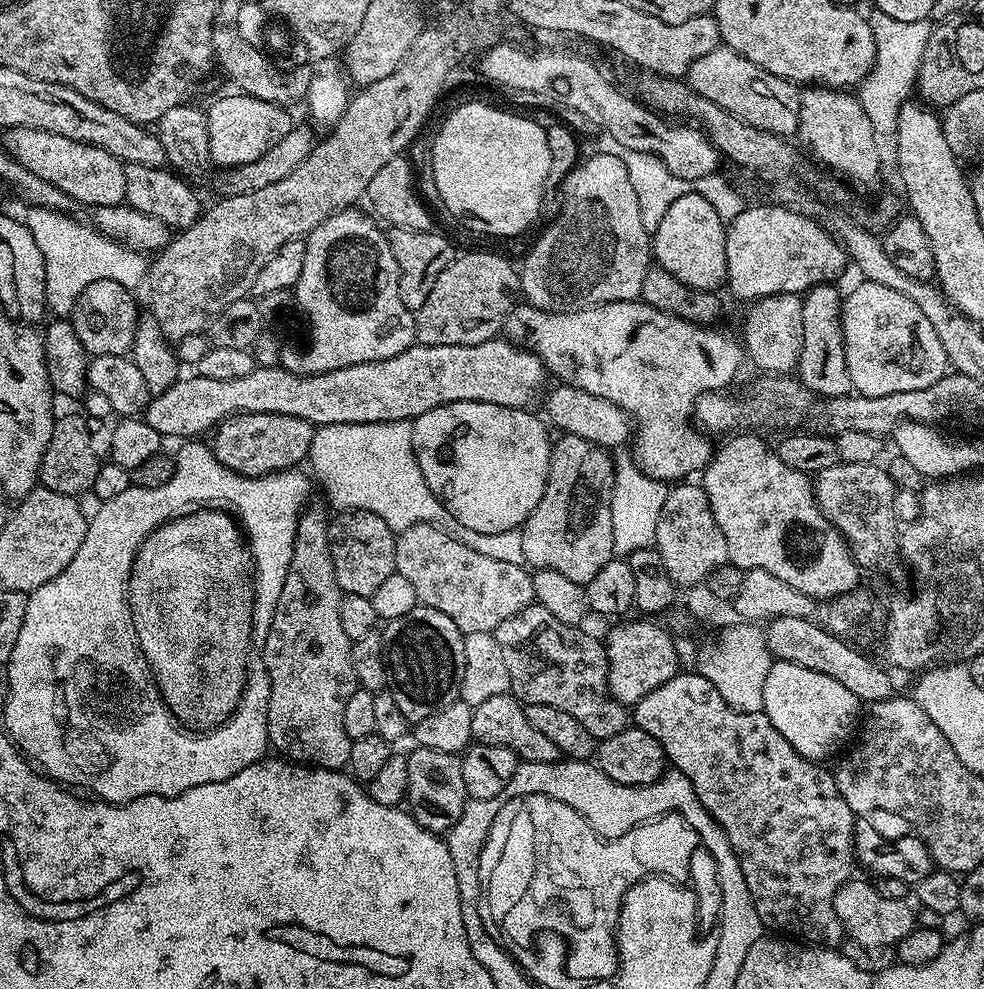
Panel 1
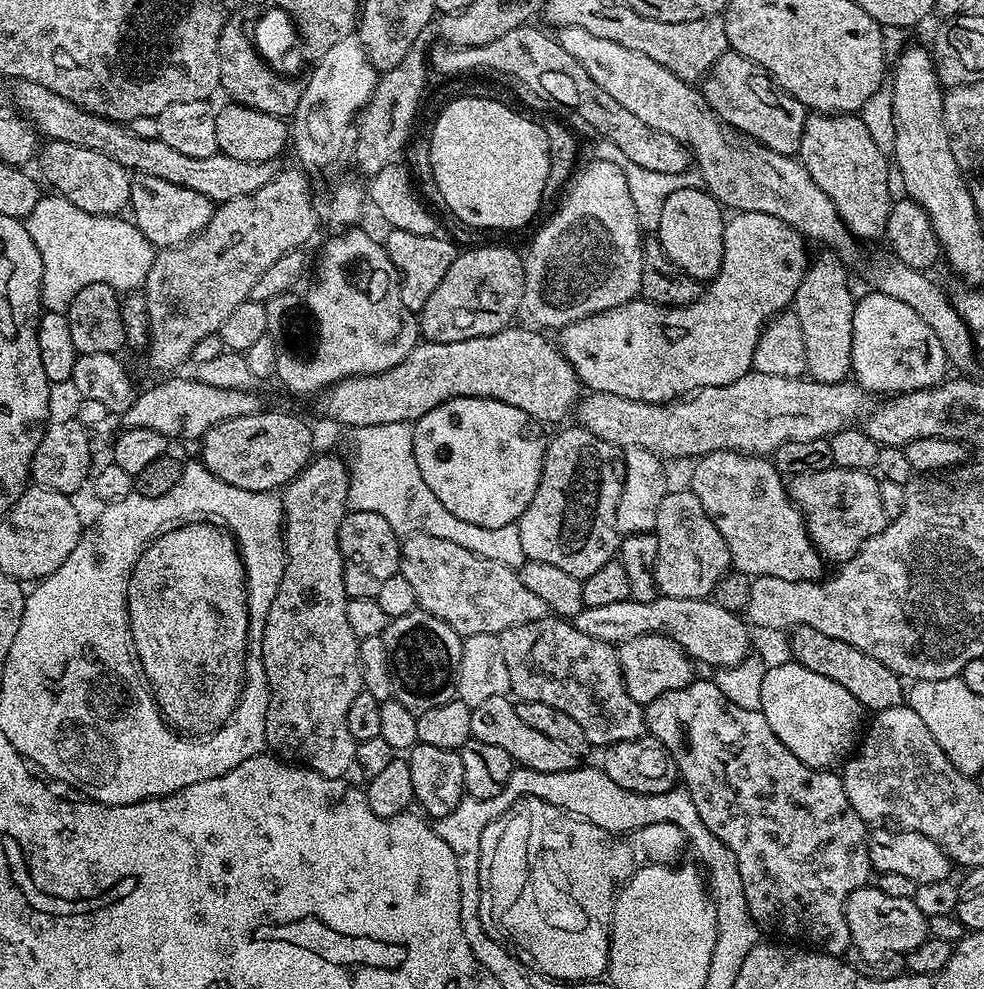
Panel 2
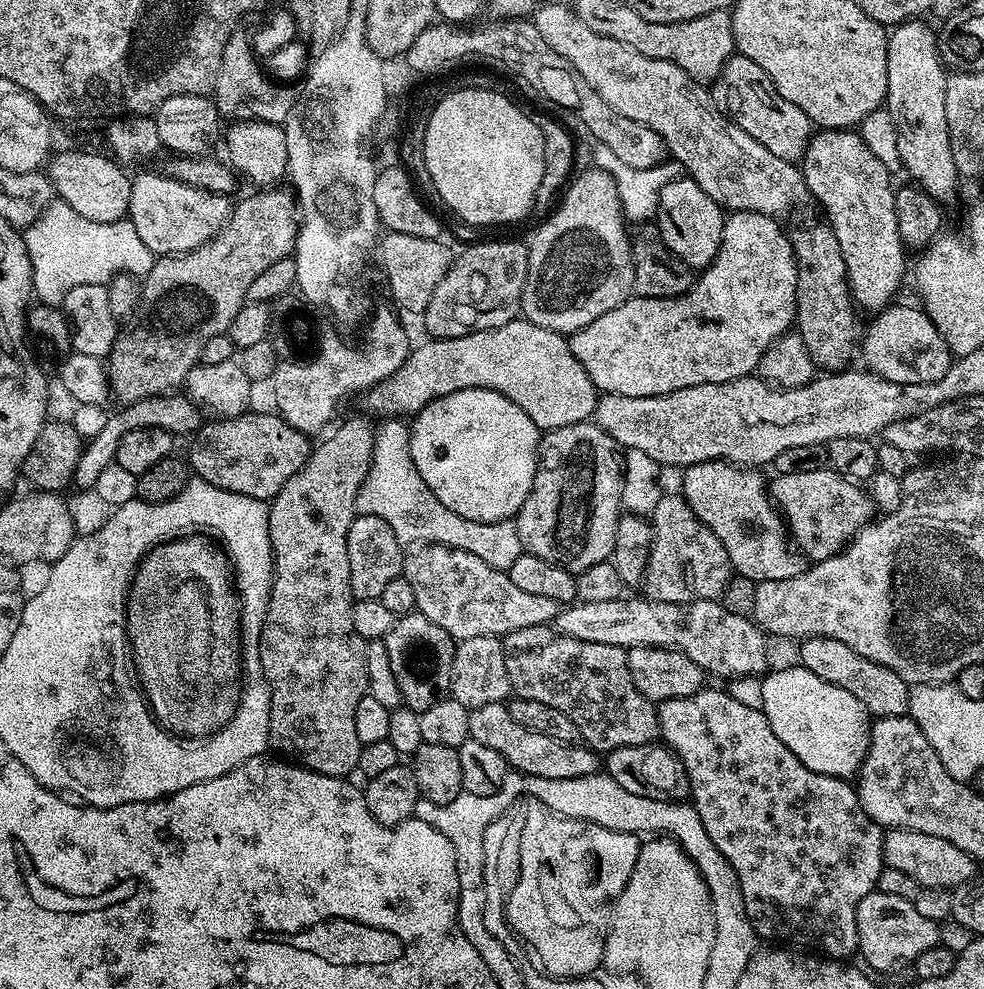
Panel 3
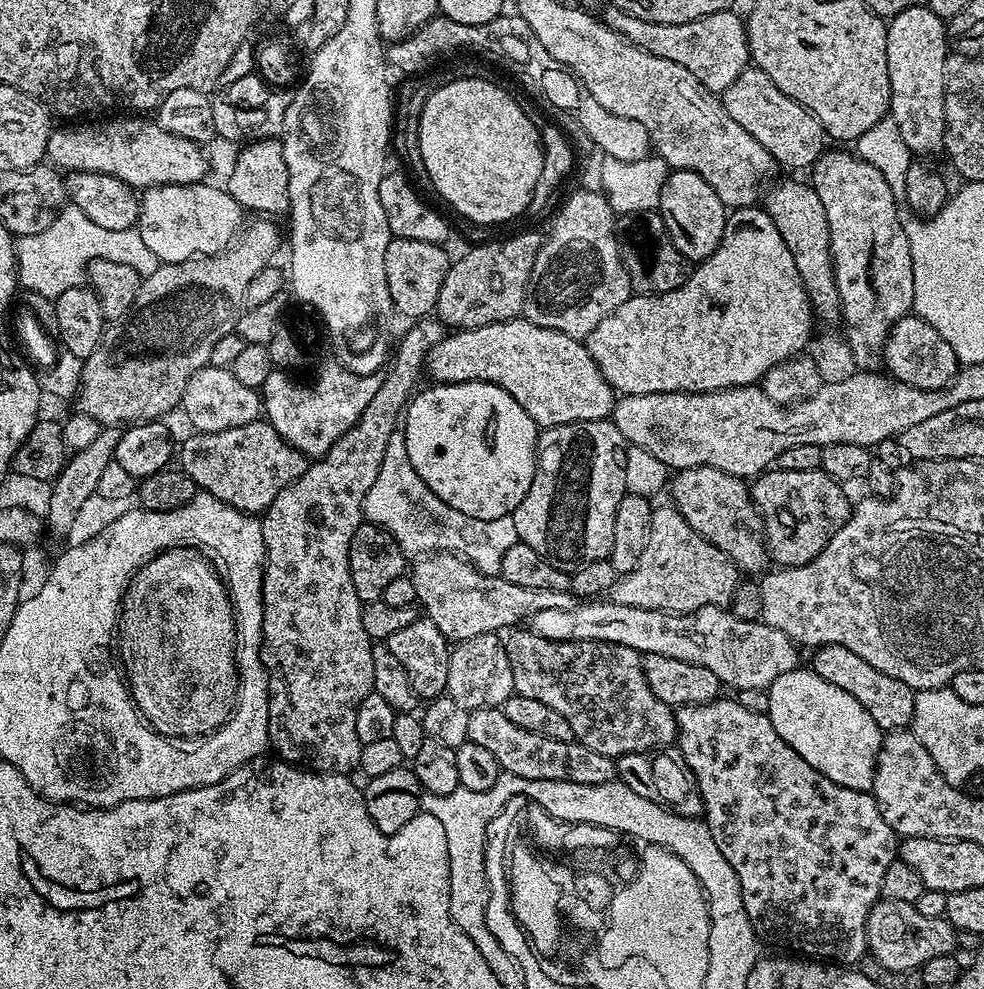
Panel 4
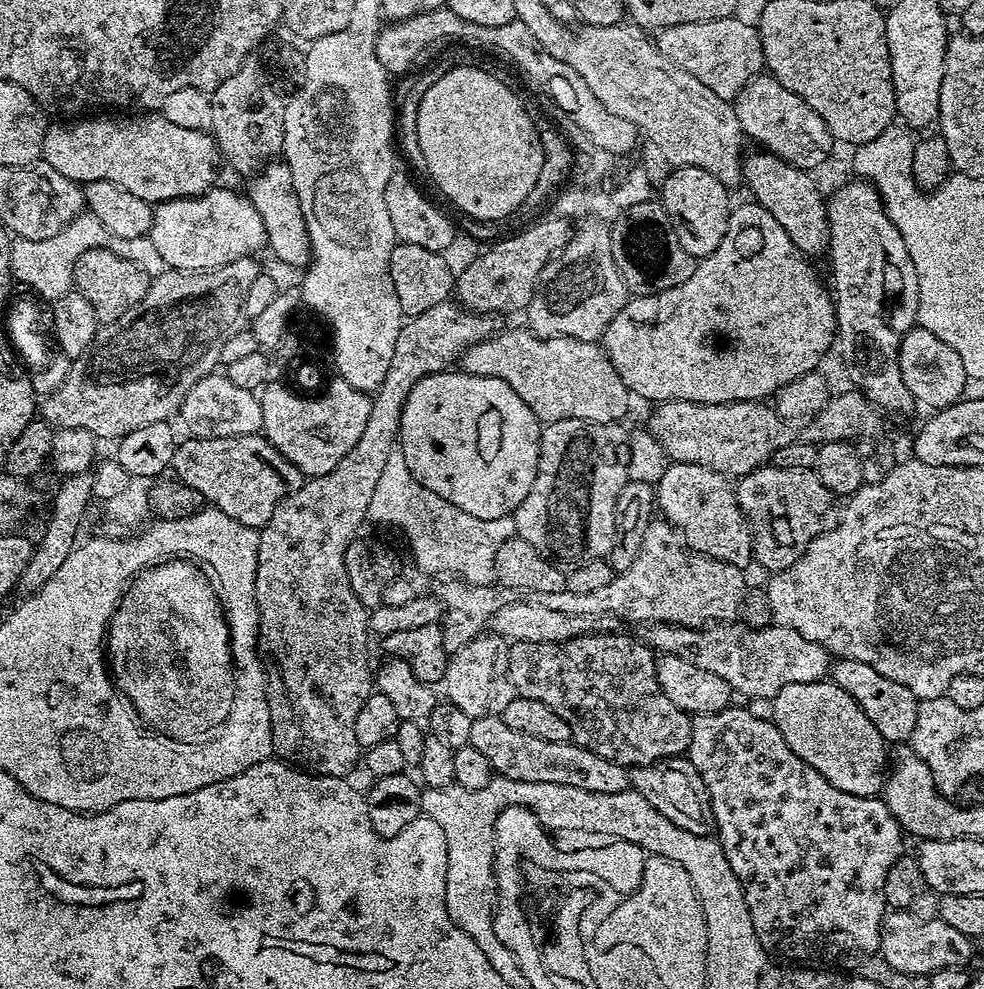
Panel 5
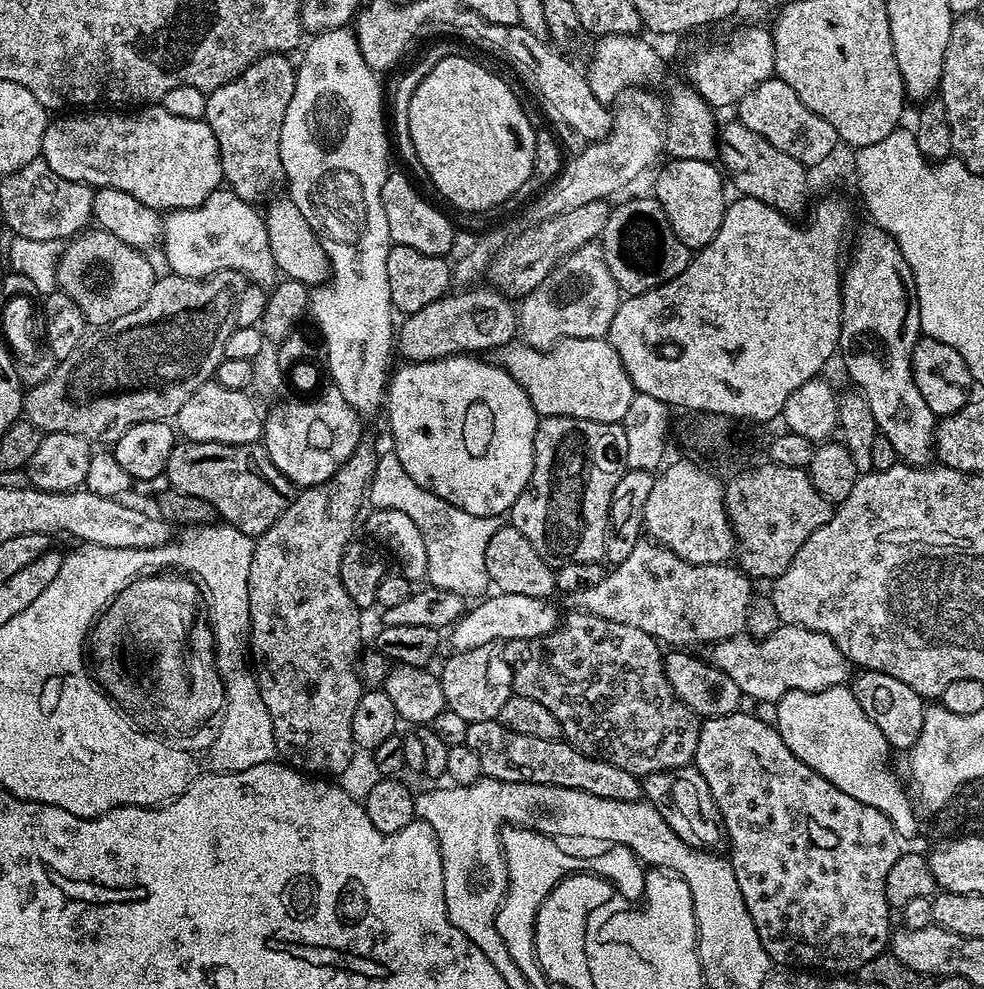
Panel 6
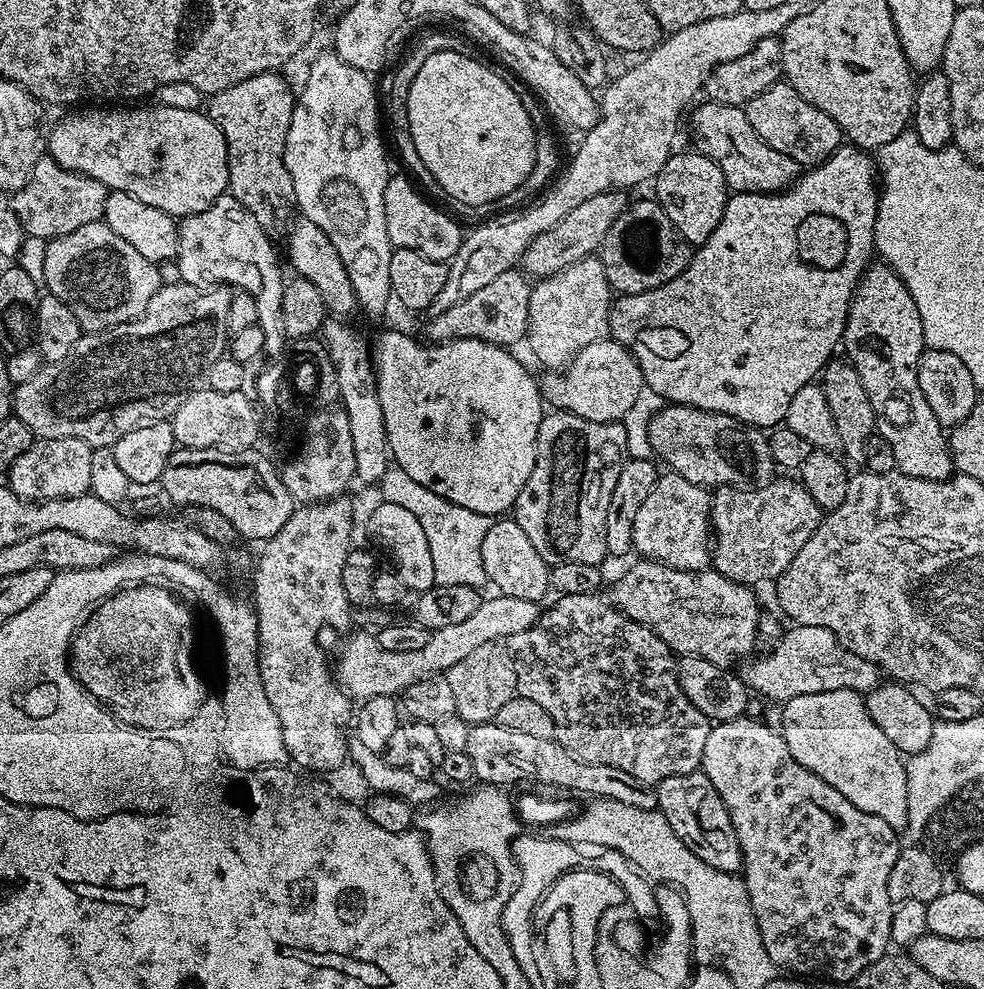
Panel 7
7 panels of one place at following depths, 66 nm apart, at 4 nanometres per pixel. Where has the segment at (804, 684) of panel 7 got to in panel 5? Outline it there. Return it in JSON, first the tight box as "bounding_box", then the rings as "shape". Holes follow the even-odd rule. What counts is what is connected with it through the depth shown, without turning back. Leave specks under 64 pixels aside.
{"bounding_box":[642,622,830,698],"shape":[[[648,622],[643,625],[642,639],[649,648],[657,653],[669,652],[678,658],[686,658],[686,662],[694,662],[694,666],[702,666],[702,670],[711,670],[723,678],[733,693],[744,695],[744,698],[774,697],[782,686],[794,682],[814,682],[823,680],[830,672],[830,654],[818,642],[810,642],[810,638],[802,638],[798,630],[769,626],[766,628],[747,628],[739,622],[713,622],[702,628],[687,628],[681,624],[662,624]]]}

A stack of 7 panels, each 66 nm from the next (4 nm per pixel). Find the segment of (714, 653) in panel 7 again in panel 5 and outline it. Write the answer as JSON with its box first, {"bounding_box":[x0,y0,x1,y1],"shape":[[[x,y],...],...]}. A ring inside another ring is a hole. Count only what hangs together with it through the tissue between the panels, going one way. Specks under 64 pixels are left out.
{"bounding_box":[539,518,746,628],"shape":[[[654,518],[646,526],[642,534],[642,548],[638,550],[638,558],[626,566],[626,570],[615,573],[606,586],[586,594],[574,594],[563,588],[550,594],[539,594],[542,606],[553,610],[562,610],[562,614],[578,614],[579,616],[614,616],[619,621],[640,620],[639,622],[659,622],[662,624],[681,624],[687,628],[702,628],[713,622],[728,622],[739,617],[746,581],[745,573],[738,566],[722,562],[718,558],[703,556],[701,552],[693,552],[684,543],[684,537],[663,518]]]}

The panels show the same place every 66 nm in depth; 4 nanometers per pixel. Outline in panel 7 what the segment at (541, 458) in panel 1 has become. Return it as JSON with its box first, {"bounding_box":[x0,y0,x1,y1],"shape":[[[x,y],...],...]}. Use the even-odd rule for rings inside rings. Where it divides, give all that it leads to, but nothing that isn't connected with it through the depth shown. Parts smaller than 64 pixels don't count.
{"bounding_box":[374,332,546,518],"shape":[[[384,332],[374,340],[374,367],[376,385],[378,386],[378,402],[382,402],[382,418],[386,422],[386,438],[388,451],[395,467],[406,470],[414,482],[426,486],[426,490],[434,490],[442,498],[462,506],[466,510],[474,510],[483,516],[493,518],[515,505],[522,486],[526,486],[526,478],[530,478],[530,470],[534,470],[536,443],[538,442],[538,426],[546,415],[546,401],[540,391],[537,377],[528,373],[528,368],[516,356],[511,356],[507,347],[482,342],[481,340],[446,340],[443,342],[423,342],[419,344],[412,336],[404,332]]]}

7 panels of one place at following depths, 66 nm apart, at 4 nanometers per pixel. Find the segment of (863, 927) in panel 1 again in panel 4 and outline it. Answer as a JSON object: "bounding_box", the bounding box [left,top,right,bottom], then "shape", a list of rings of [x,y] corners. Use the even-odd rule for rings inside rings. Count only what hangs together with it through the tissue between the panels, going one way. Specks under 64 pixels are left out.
{"bounding_box":[866,899,957,972],"shape":[[[879,899],[870,910],[866,922],[866,938],[871,959],[882,962],[890,970],[910,972],[918,970],[930,958],[942,958],[942,954],[953,954],[957,951],[956,929],[944,916],[926,918],[918,914],[915,904],[894,902]]]}

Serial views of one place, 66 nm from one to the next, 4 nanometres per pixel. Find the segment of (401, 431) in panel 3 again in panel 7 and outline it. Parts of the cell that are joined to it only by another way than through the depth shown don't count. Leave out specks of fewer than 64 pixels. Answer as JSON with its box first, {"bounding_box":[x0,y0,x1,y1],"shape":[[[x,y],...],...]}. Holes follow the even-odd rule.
{"bounding_box":[378,466,493,589],"shape":[[[390,466],[382,474],[378,485],[379,499],[385,504],[403,506],[410,510],[414,518],[422,525],[426,533],[426,542],[430,546],[430,558],[434,562],[436,583],[446,586],[470,586],[483,589],[488,584],[486,566],[482,566],[482,541],[486,539],[486,530],[490,530],[493,517],[483,516],[474,510],[466,510],[438,494],[426,490],[426,486],[414,482],[406,470]]]}

